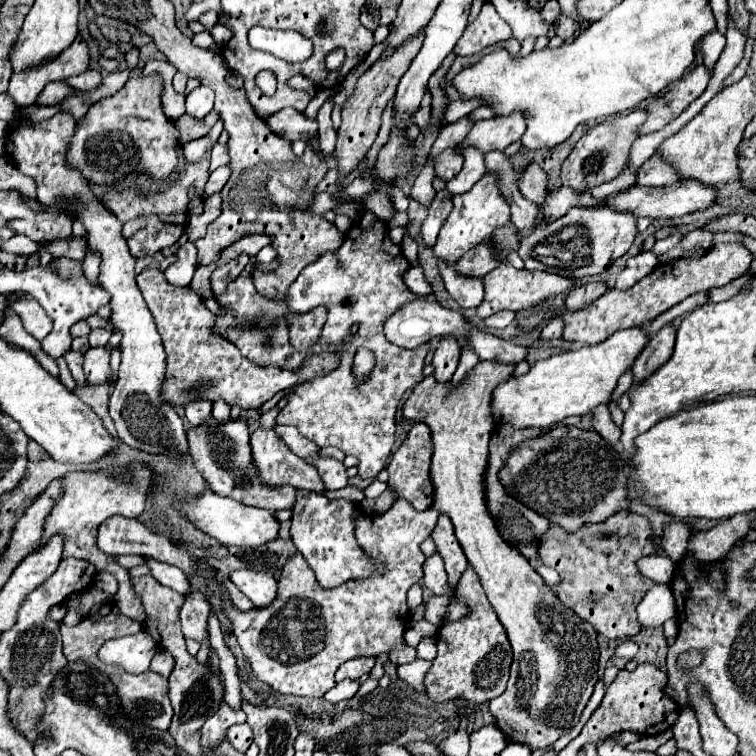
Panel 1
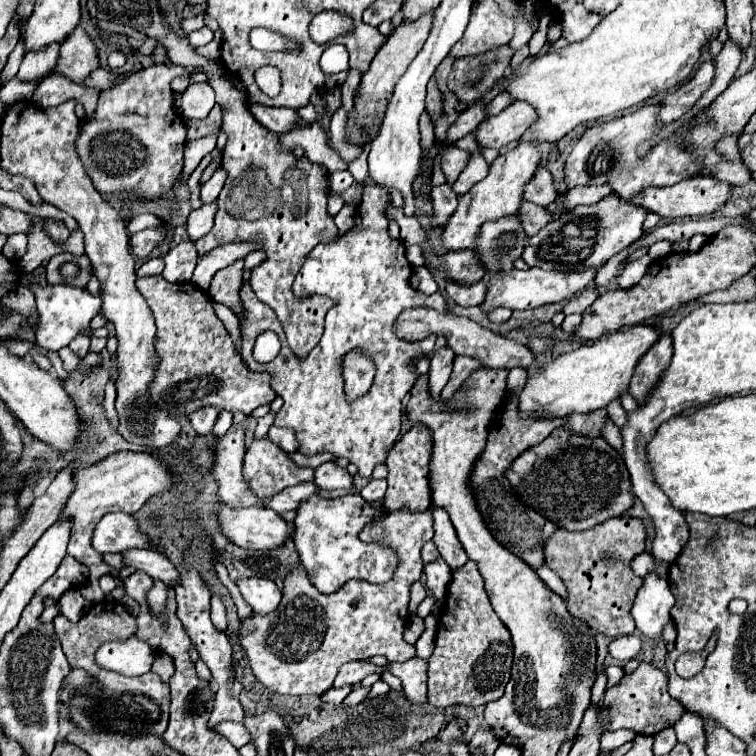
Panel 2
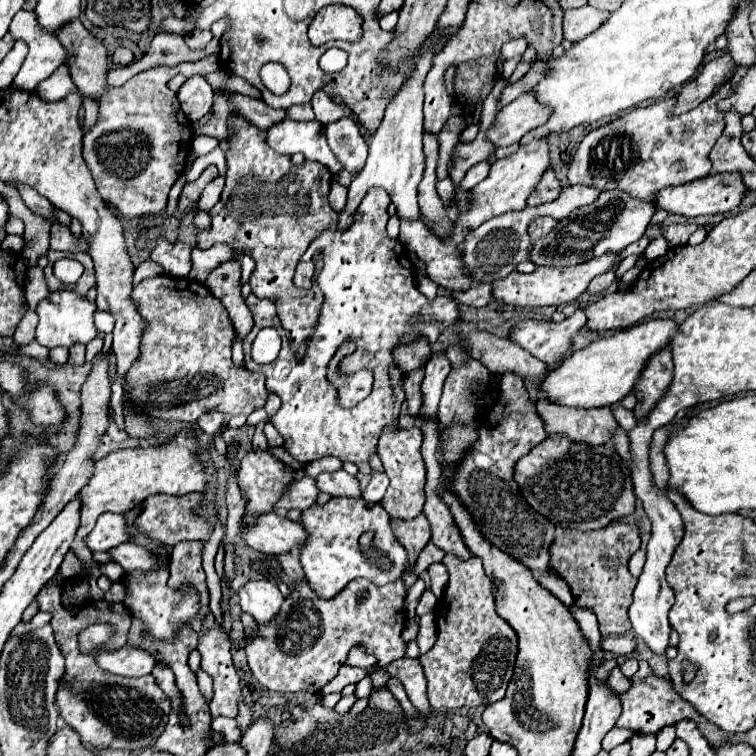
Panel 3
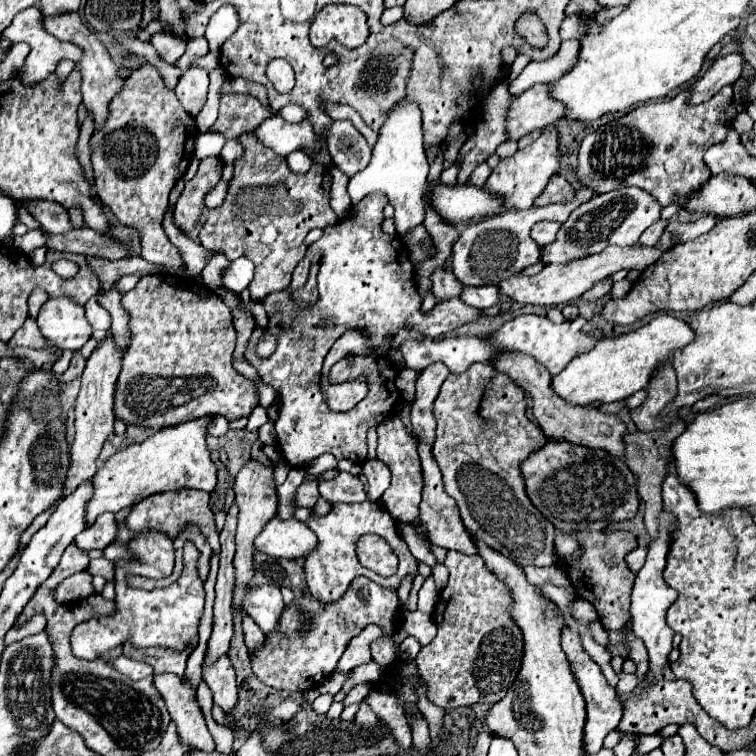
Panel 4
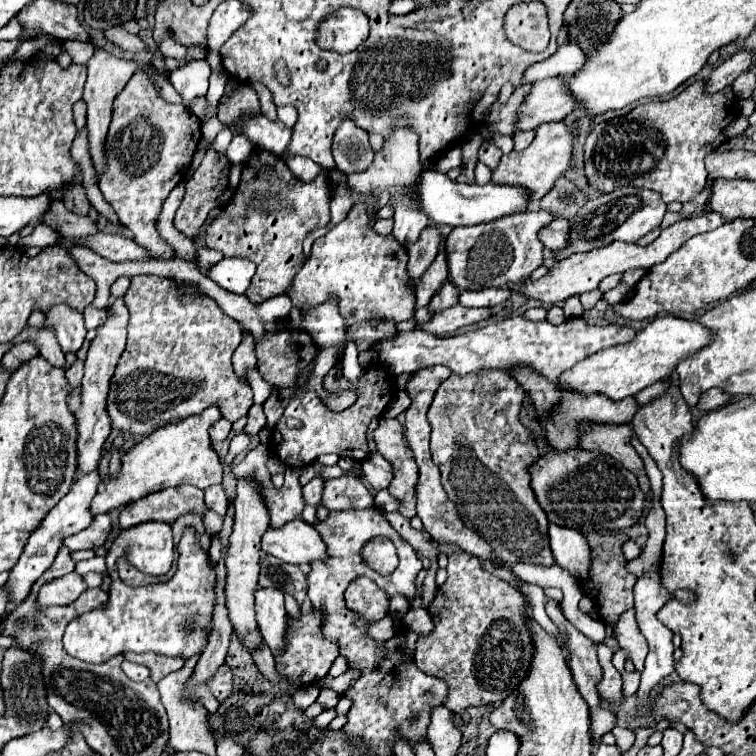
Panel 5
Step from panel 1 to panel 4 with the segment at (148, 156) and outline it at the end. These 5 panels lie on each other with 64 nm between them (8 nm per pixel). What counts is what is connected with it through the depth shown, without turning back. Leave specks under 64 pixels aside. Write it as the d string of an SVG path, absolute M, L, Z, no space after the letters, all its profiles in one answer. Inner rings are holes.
M208 52L206 56L203 56L202 58L198 58L198 60L195 60L192 62L190 67L198 66L201 68L204 68L205 70L208 70L208 73L212 70L220 67L220 54L219 52ZM146 64L134 70L120 94L110 102L110 116L102 132L92 134L92 166L102 202L124 226L140 232L142 258L182 268L178 250L166 238L160 222L168 206L168 194L184 176L196 142L196 120L182 108L172 90L164 86L158 70Z

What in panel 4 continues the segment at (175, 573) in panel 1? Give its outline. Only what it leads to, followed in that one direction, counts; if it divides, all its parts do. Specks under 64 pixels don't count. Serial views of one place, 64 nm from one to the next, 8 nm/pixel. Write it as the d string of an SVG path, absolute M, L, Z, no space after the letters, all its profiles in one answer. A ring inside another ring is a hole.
M110 544L108 548L104 548L103 553L104 558L108 558L108 560L120 560L120 558L130 560L128 550L124 546L120 546L120 544Z

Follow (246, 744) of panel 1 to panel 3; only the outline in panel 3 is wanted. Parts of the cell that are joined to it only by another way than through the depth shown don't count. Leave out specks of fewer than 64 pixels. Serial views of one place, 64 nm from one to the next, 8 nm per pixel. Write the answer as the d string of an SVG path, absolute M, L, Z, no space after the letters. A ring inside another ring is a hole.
M218 716L212 720L212 728L224 734L228 743L239 743L242 739L241 730L233 718Z

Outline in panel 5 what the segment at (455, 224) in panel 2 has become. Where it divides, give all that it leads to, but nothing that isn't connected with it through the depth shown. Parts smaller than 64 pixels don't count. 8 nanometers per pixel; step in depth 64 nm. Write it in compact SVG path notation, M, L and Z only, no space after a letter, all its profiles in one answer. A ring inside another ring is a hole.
M564 122L540 124L536 128L536 136L532 144L526 150L510 152L502 156L498 168L492 172L492 180L498 184L518 184L518 186L530 188L532 200L540 200L544 194L552 190L554 182L570 168L574 140L576 140L574 132Z

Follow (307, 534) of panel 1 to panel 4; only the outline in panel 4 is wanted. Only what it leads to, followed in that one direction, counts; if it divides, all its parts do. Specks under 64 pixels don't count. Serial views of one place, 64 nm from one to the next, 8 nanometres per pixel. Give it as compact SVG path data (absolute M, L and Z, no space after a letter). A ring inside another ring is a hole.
M366 502L366 504L338 504L338 506L332 506L332 510L326 514L326 516L312 516L308 520L308 526L316 532L318 536L318 548L306 558L306 582L308 582L308 590L310 594L322 602L322 604L332 604L332 602L338 602L348 584L356 578L356 576L368 576L370 580L374 580L376 584L384 586L384 588L400 588L402 586L402 580L406 576L416 576L418 574L418 560L410 554L410 548L408 544L400 538L398 530L396 530L396 522L394 518L386 512L386 508L378 502ZM368 532L374 532L382 538L388 540L388 544L392 546L392 550L396 553L400 564L398 564L398 570L394 576L390 578L382 578L378 576L376 572L364 568L360 562L358 562L358 556L356 556L356 544L360 540L360 536L368 534Z

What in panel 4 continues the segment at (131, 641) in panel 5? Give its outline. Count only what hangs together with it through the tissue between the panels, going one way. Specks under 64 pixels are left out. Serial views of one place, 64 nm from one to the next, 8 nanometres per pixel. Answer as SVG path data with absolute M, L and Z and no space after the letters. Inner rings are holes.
M186 540L184 544L184 570L180 578L168 588L130 588L124 580L120 580L120 566L114 574L116 582L116 610L108 616L90 618L80 622L70 634L72 654L82 660L96 660L104 652L124 646L130 642L134 648L150 648L160 646L168 650L184 650L190 646L190 640L198 636L198 622L204 612L204 582L198 574L198 548Z

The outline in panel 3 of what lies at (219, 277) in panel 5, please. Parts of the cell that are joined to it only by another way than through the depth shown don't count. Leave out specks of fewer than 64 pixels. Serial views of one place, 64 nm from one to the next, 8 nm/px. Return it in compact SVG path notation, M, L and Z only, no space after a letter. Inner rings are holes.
M242 256L240 258L240 268L242 268L242 276L240 276L240 286L244 286L250 276L252 276L252 270L254 270L254 260L250 256Z

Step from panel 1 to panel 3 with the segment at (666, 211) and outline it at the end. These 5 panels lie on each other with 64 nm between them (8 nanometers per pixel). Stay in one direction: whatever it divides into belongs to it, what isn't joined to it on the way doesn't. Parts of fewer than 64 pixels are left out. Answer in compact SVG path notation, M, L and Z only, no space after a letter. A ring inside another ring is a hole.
M728 172L728 174L710 174L702 180L694 180L684 186L674 186L674 188L664 188L658 194L658 204L660 208L672 212L672 214L682 214L688 218L702 216L702 214L728 214L736 208L740 208L742 200L746 198L748 188L742 182L742 176L738 172Z

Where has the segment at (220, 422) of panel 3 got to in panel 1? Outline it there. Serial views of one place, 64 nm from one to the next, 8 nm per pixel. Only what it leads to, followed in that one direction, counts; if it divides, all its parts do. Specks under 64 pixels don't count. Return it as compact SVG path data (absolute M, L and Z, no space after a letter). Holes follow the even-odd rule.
M196 400L194 404L186 404L184 410L192 428L204 426L212 416L212 404L208 400Z

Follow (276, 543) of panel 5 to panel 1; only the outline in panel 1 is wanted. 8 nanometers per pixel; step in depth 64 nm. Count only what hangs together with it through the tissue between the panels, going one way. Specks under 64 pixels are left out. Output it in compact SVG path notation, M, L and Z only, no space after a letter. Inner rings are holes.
M210 490L194 500L188 500L186 504L178 504L178 510L182 514L186 514L202 532L214 536L224 546L258 548L258 546L264 546L264 544L276 540L278 532L280 532L280 522L276 520L274 512L254 508L254 506L244 506L232 498L222 498Z

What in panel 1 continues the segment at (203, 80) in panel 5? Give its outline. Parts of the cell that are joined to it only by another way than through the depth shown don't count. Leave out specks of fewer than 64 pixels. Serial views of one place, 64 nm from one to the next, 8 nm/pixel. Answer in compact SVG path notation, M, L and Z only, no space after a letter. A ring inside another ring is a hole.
M208 86L194 88L185 98L185 111L196 119L204 118L214 106L214 92Z

